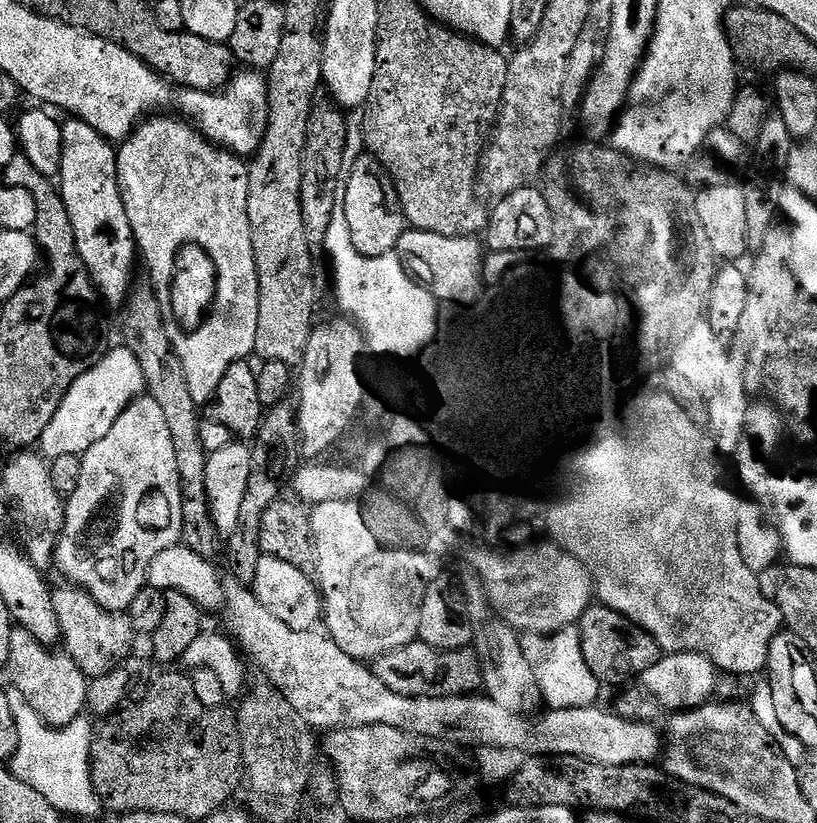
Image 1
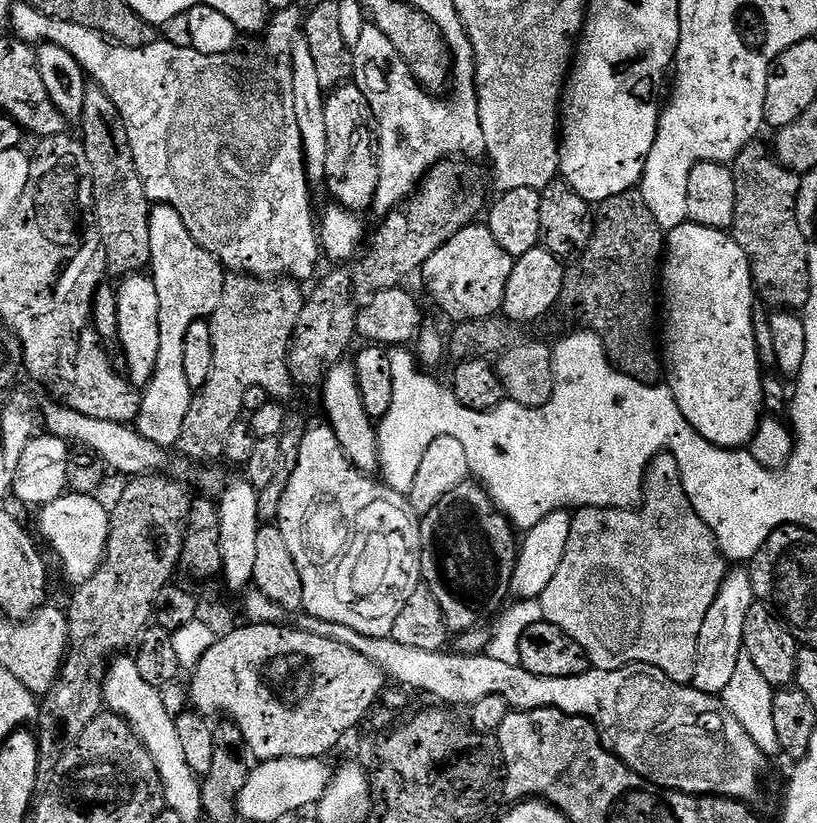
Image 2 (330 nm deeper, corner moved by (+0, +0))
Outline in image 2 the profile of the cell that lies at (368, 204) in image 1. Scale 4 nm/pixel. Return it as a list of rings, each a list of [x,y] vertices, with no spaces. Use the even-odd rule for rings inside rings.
[[[355,82],[341,84],[325,99],[326,130],[328,131],[328,145],[330,154],[326,154],[328,163],[328,178],[326,188],[332,191],[332,196],[337,205],[357,214],[367,213],[374,202],[374,194],[378,194],[378,132],[374,127],[376,116],[372,113],[370,102],[366,94]]]

